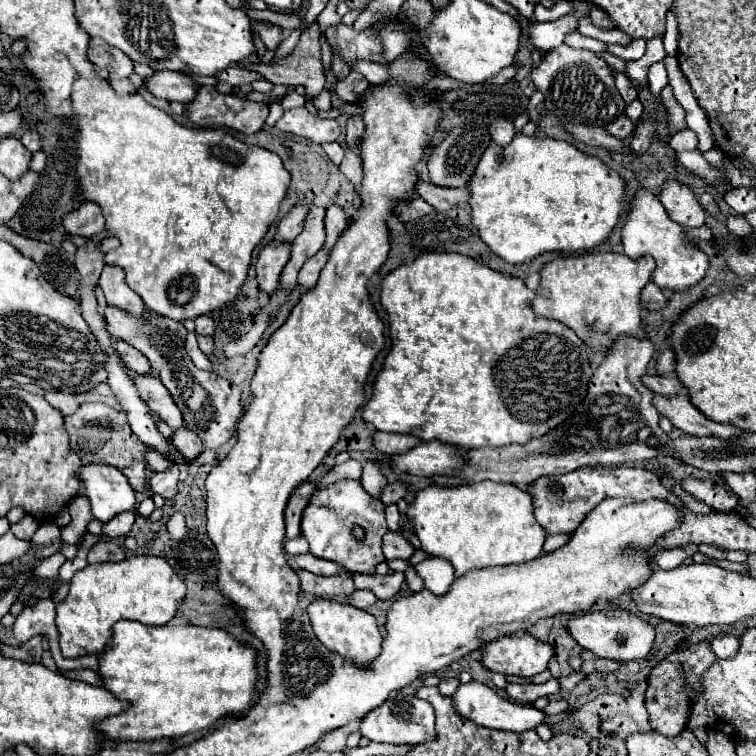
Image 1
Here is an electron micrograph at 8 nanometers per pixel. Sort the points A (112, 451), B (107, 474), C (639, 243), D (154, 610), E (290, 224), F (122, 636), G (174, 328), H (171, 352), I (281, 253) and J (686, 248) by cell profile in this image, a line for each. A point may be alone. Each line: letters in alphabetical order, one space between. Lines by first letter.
A
B
C J
D
E
F
G H
I

